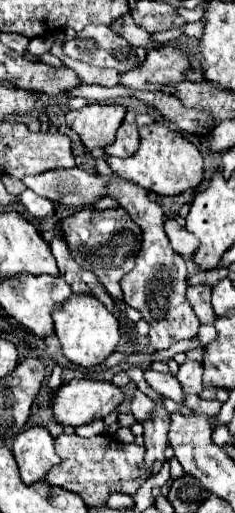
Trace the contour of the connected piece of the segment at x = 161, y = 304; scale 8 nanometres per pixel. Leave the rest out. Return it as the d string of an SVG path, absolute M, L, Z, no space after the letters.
M97 159L97 171L101 175L111 175L111 187L109 193L111 197L115 197L121 207L131 215L131 219L141 227L143 231L143 243L141 243L141 251L135 259L135 269L131 273L127 273L121 279L121 289L123 289L123 297L125 303L137 311L141 311L143 319L149 323L151 331L149 331L149 343L153 345L153 349L161 351L161 349L169 349L171 345L175 345L181 339L191 339L197 335L199 331L199 319L195 319L195 313L191 311L191 305L185 299L185 289L187 289L187 267L185 261L179 253L173 251L165 231L163 231L163 209L149 199L147 191L139 185L133 185L131 181L123 181L119 177L115 177L111 173L111 169L107 167L105 161Z

